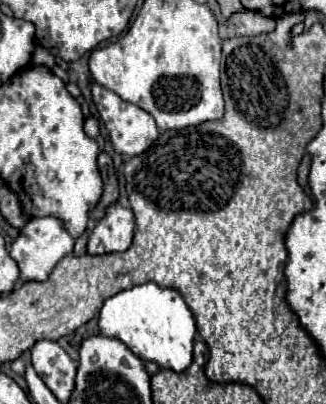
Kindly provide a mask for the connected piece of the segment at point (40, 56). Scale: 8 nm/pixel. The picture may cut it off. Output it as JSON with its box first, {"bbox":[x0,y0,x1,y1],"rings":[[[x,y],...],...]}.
{"bbox":[29,46,55,67],"rings":[[[41,46],[35,47],[35,51],[33,51],[33,55],[31,55],[31,63],[29,63],[31,67],[35,65],[35,67],[39,67],[39,65],[43,65],[43,67],[53,67],[55,65],[55,57],[47,51],[47,49],[43,49]]]}

